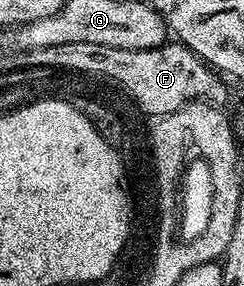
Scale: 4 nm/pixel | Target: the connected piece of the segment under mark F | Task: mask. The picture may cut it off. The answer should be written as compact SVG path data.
M168 40L162 46L148 50L134 50L133 48L109 48L109 44L85 44L84 42L70 42L55 46L60 71L76 70L79 74L92 74L95 78L108 78L116 82L141 109L147 114L162 116L177 112L186 102L210 102L223 104L227 98L227 90L223 87L224 79L208 63L204 62L178 40Z

